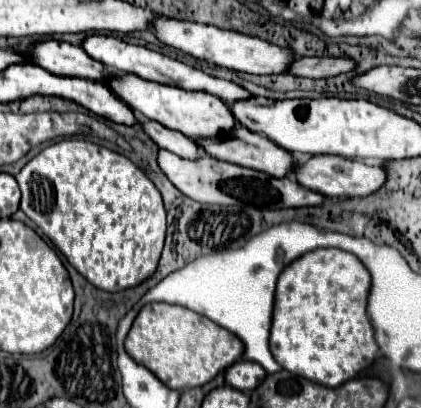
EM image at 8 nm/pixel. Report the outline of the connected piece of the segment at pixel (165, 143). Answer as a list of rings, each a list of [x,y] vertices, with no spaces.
[[[143,120],[139,126],[141,126],[141,130],[143,130],[145,134],[149,134],[149,138],[151,138],[159,148],[165,148],[165,150],[169,150],[169,152],[173,152],[173,154],[177,154],[177,156],[181,156],[181,158],[197,158],[199,152],[201,152],[199,146],[197,146],[191,138],[183,136],[183,134],[177,132],[177,130],[169,130],[169,128],[165,128],[165,126],[161,126],[159,122]]]

